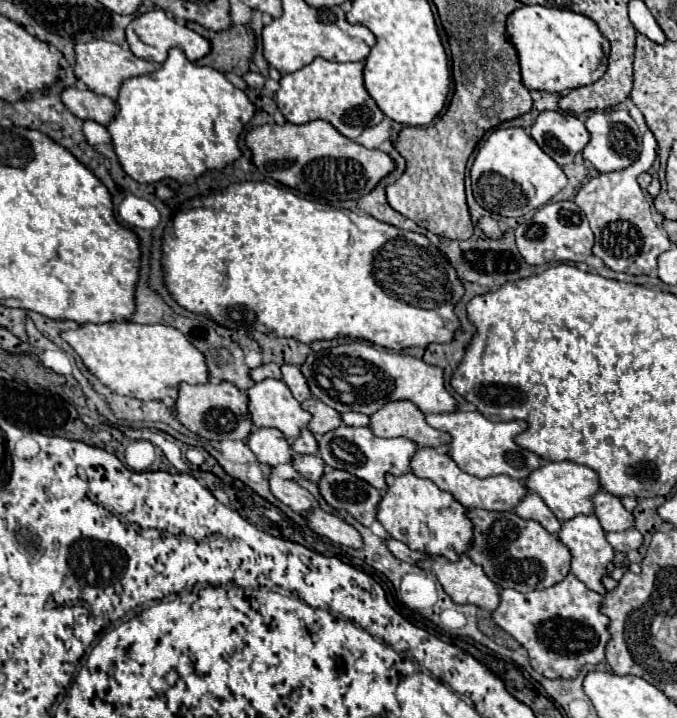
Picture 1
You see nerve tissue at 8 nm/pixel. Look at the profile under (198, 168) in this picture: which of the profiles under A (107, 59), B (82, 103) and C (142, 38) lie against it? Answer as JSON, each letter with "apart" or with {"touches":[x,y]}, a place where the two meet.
{"A":{"touches":[134,77]},"B":{"touches":[115,113]},"C":{"touches":[183,53]}}

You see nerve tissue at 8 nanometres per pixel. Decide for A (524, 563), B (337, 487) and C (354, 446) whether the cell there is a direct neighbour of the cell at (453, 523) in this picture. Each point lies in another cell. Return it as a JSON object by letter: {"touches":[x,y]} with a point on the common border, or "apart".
{"A":{"touches":[473,530]},"B":{"touches":[378,508]},"C":{"touches":[393,475]}}

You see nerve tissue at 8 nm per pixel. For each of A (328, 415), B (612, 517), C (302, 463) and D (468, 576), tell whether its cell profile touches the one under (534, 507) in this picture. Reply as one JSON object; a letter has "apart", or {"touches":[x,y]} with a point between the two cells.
{"A":"apart","B":"apart","C":"apart","D":"apart"}

